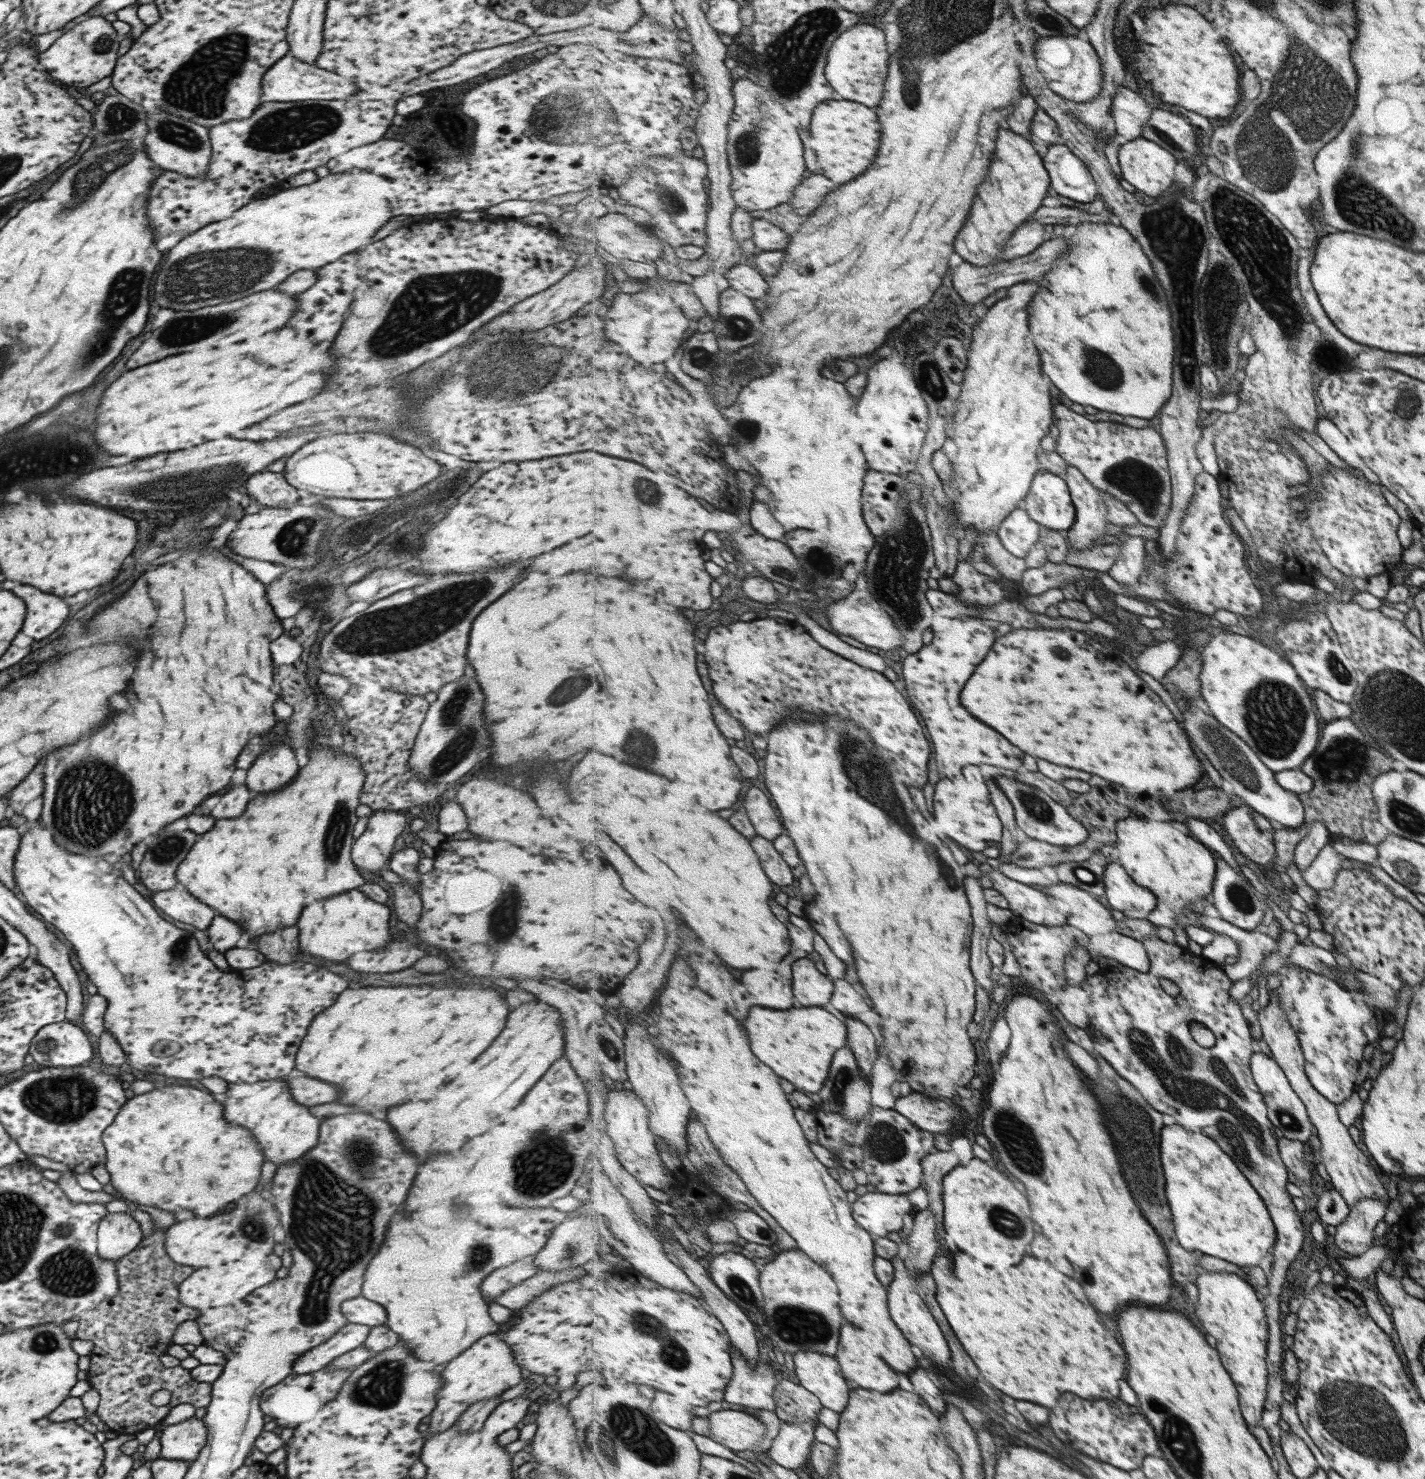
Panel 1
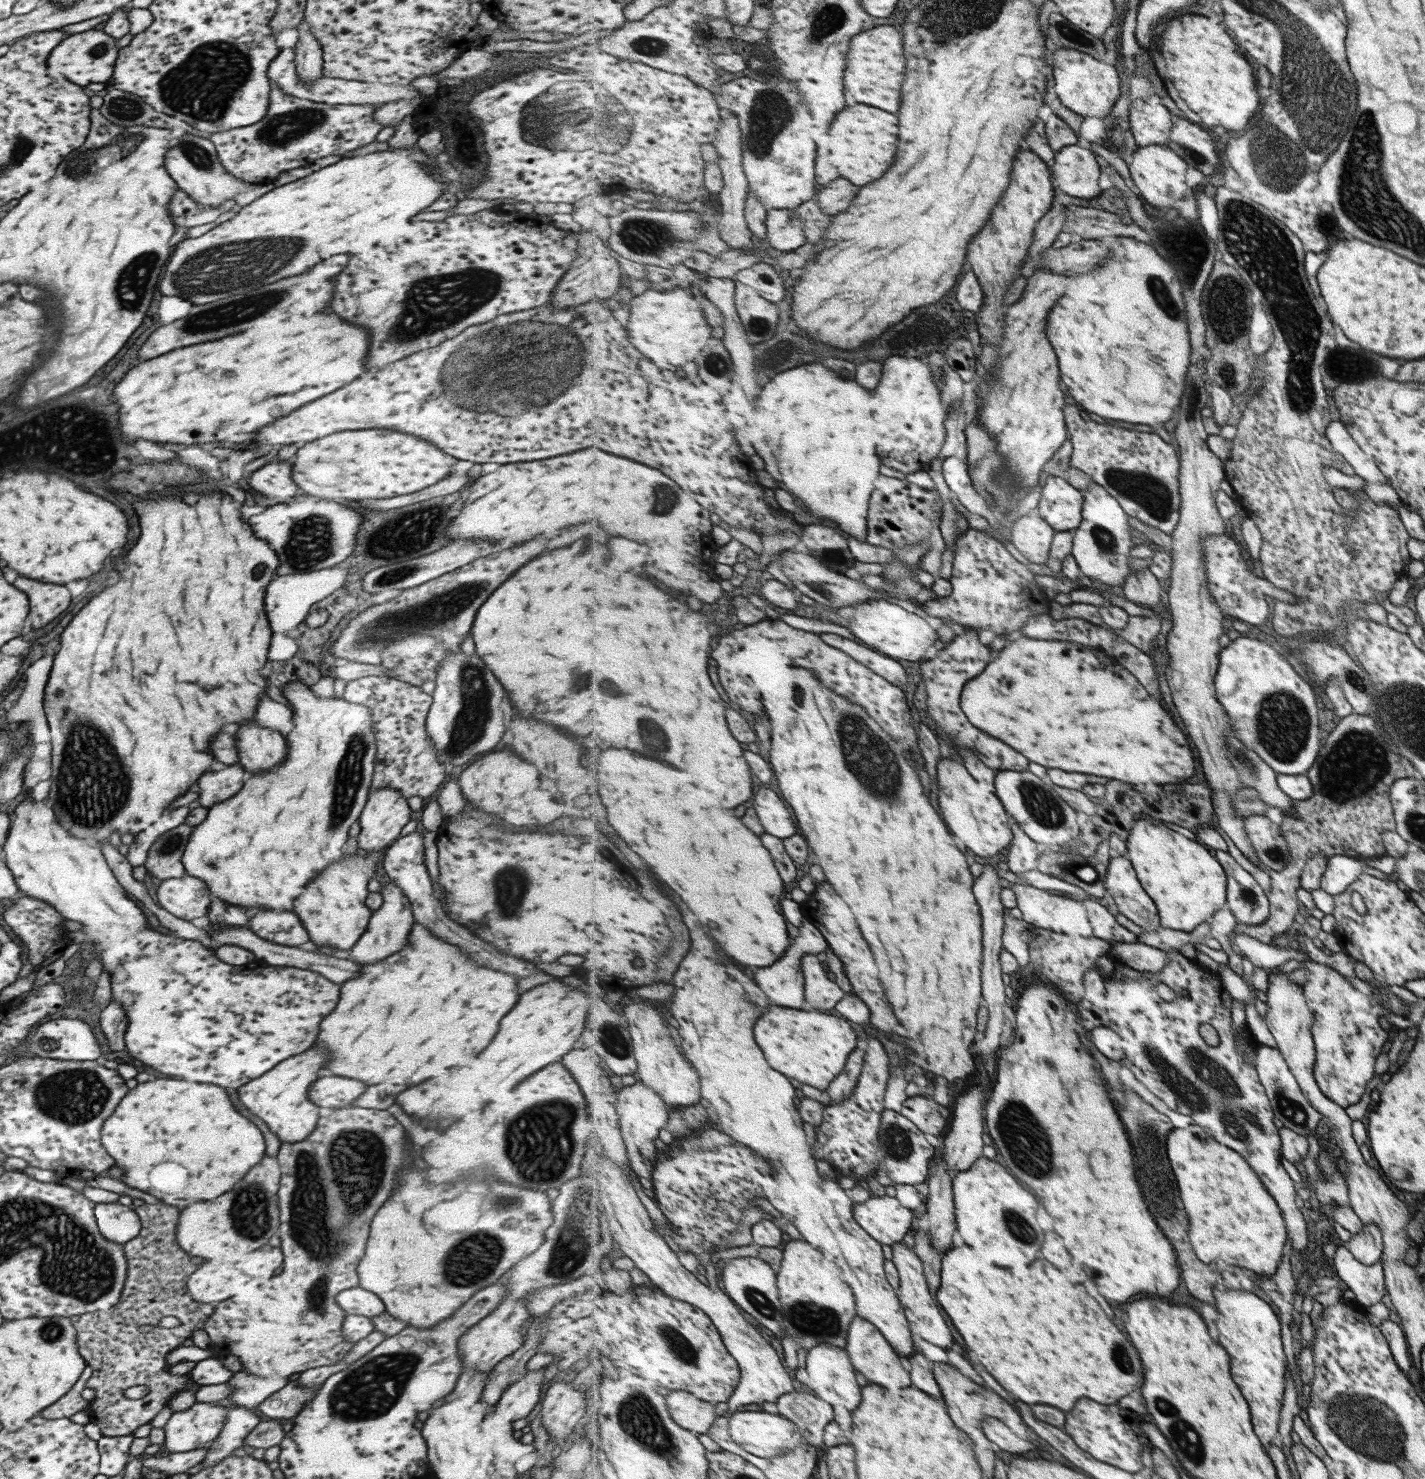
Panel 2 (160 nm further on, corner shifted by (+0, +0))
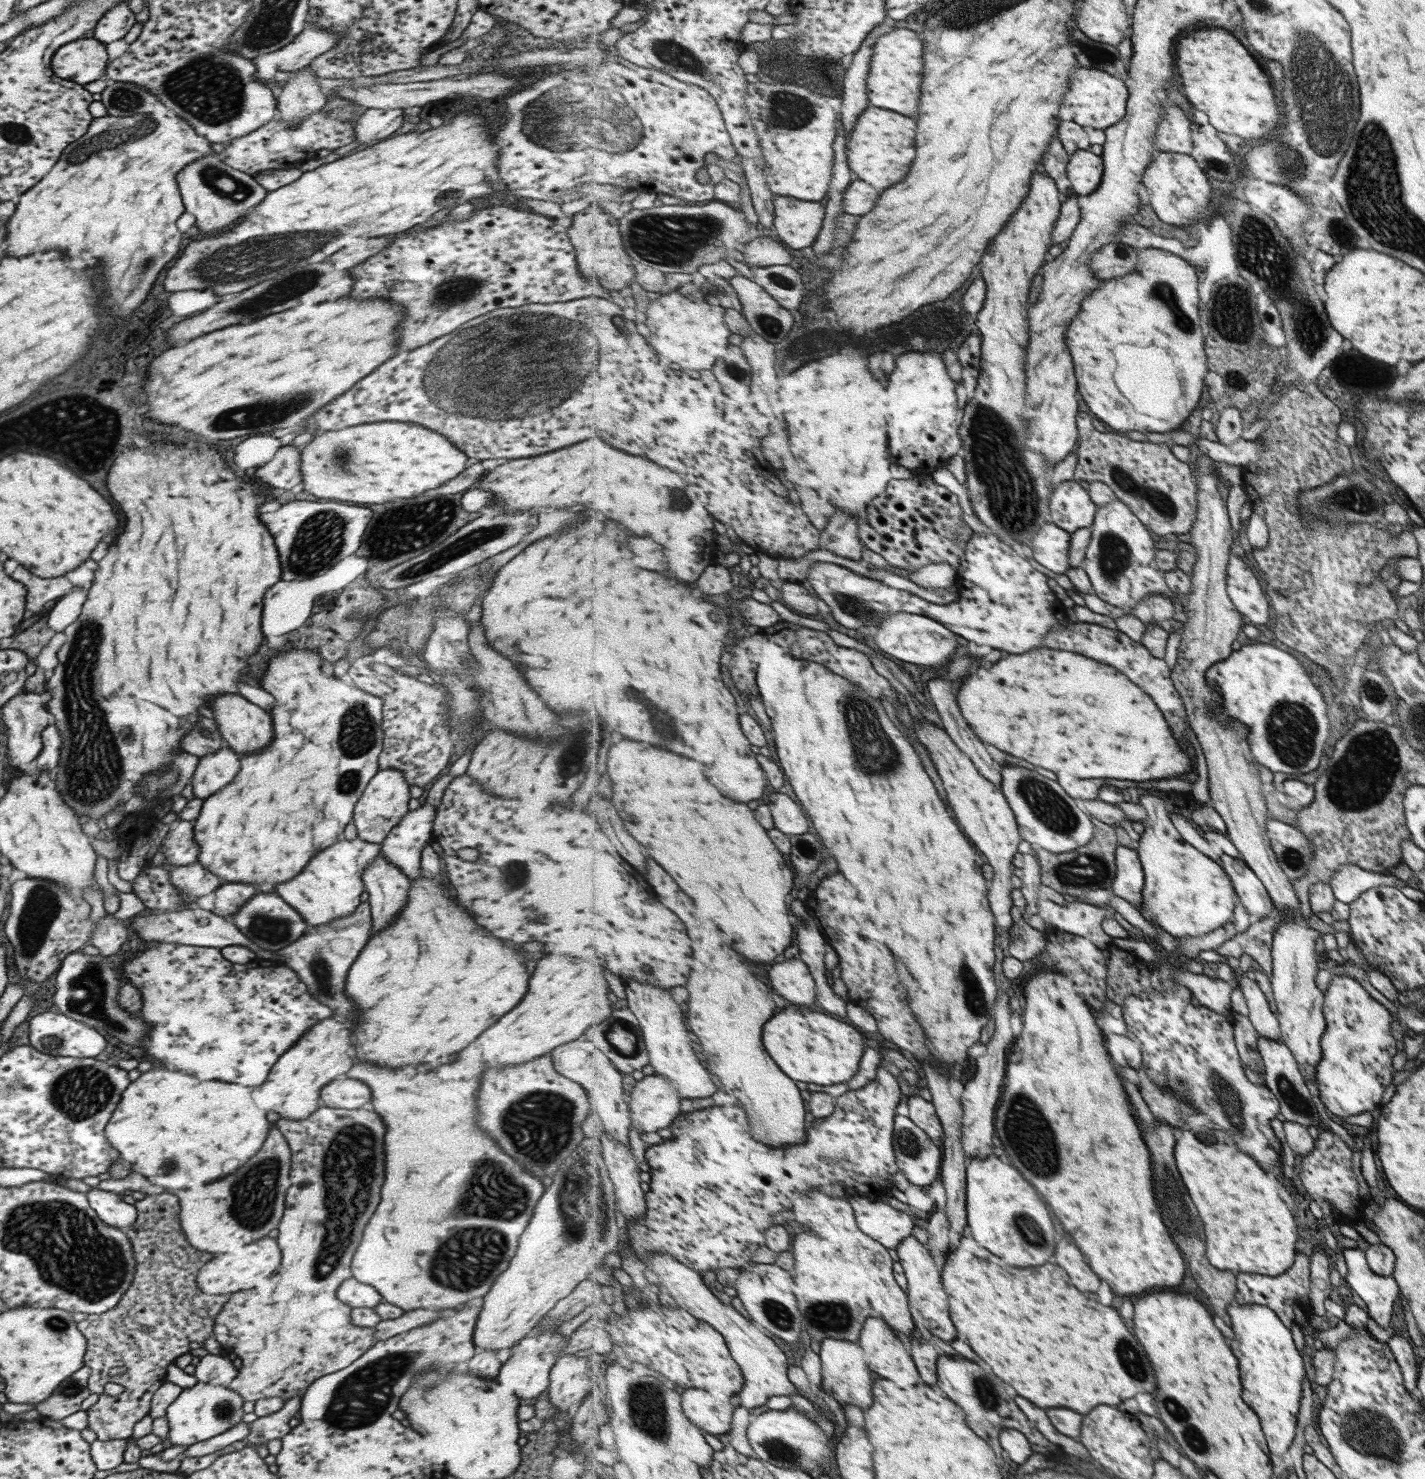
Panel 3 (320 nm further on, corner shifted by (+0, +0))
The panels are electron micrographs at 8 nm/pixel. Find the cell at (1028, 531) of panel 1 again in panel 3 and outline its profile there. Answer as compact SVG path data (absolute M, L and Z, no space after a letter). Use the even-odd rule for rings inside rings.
M1048 522L1035 536L1030 546L1035 560L1056 574L1068 574L1072 568L1071 533Z

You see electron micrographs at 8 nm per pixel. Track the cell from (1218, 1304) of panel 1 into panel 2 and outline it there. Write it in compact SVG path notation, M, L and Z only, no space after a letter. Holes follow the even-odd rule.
M1227 1287L1225 1291L1215 1289L1214 1293L1214 1308L1219 1308L1221 1312L1217 1320L1221 1330L1219 1342L1225 1348L1231 1348L1229 1354L1233 1354L1233 1378L1237 1378L1237 1384L1253 1406L1253 1430L1257 1430L1257 1438L1269 1446L1277 1438L1284 1391L1285 1354L1281 1350L1279 1320L1269 1304L1252 1291Z

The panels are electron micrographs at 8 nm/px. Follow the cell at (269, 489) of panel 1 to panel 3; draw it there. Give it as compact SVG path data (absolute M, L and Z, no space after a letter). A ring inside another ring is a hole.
M290 445L280 446L274 453L271 460L263 466L253 470L257 478L267 482L273 488L293 488L297 482L301 484L300 473L300 452Z

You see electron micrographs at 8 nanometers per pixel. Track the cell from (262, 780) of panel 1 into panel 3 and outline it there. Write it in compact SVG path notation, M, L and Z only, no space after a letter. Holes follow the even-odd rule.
M219 694L209 702L209 710L213 712L221 739L231 750L243 754L271 742L273 732L269 716L251 702L245 702L245 698L237 694Z

